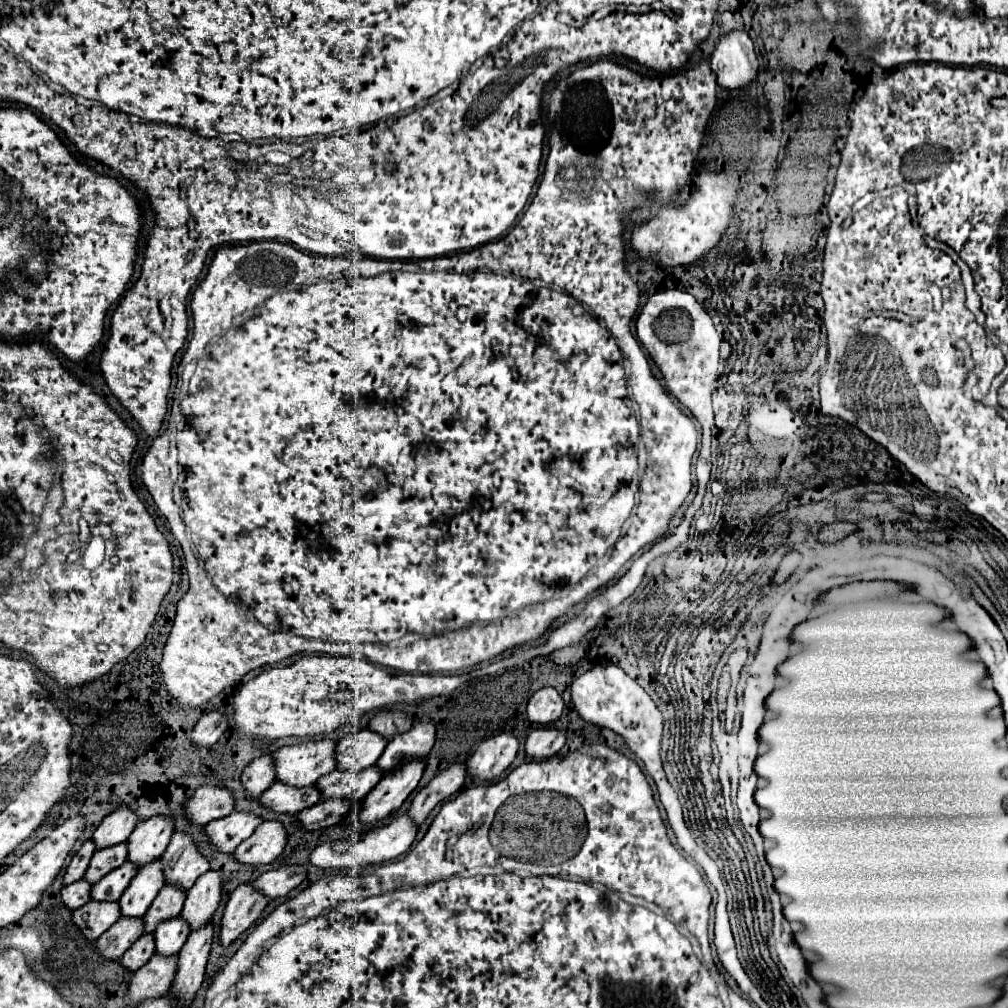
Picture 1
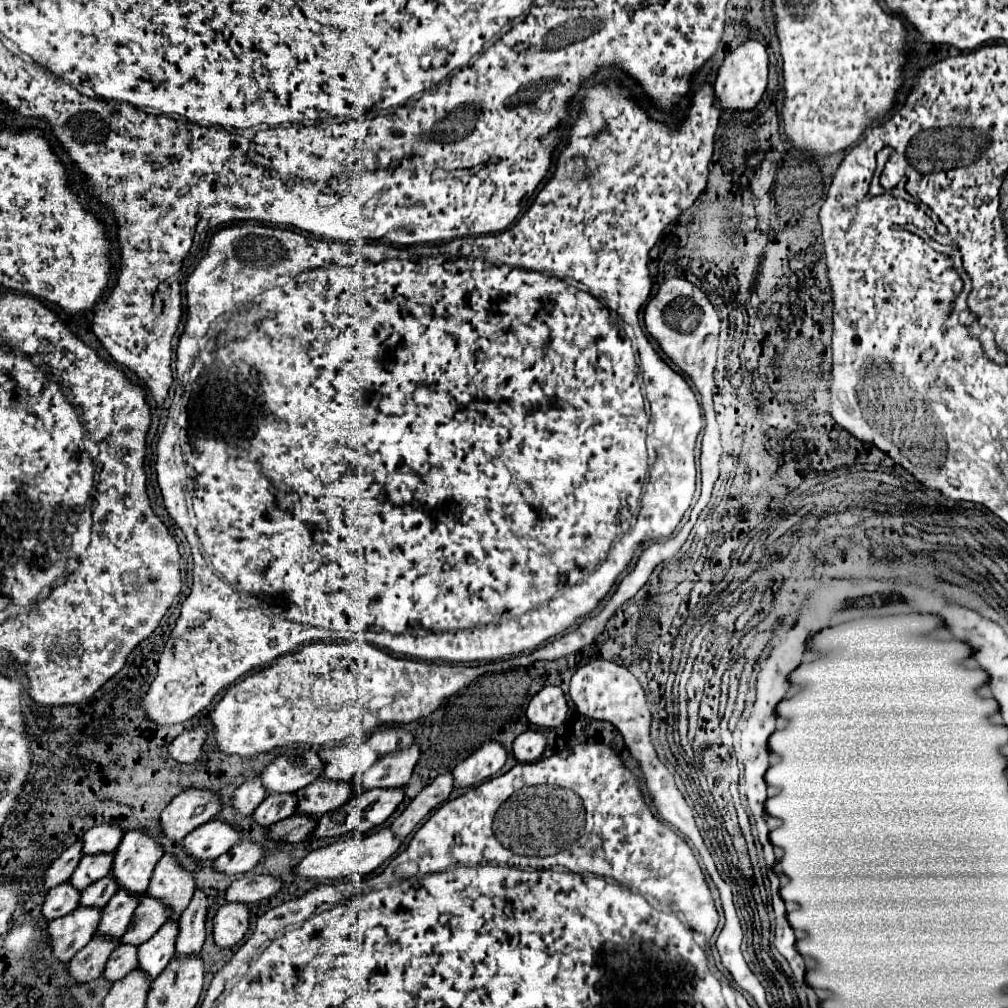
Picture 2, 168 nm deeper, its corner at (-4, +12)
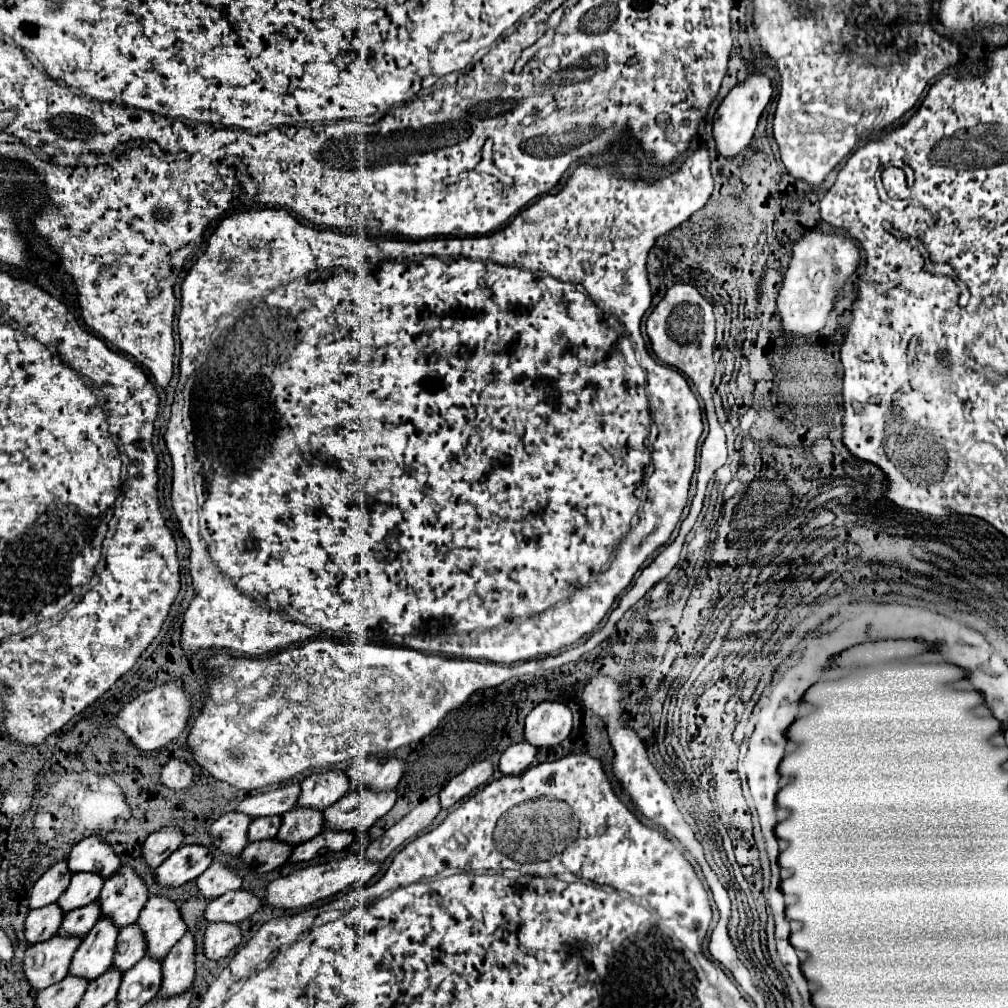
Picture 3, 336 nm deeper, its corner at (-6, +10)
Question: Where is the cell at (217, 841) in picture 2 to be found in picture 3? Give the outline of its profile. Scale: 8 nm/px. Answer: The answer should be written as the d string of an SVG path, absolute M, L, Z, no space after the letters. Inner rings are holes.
M183 844L157 870L155 876L163 886L181 886L195 880L213 862L211 850L201 844Z

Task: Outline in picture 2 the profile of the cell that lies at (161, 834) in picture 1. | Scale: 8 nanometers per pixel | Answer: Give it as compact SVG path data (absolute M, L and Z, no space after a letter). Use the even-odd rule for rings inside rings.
M129 830L125 832L119 850L115 852L109 874L115 878L119 890L145 896L149 878L161 856L161 846L149 834L141 830Z

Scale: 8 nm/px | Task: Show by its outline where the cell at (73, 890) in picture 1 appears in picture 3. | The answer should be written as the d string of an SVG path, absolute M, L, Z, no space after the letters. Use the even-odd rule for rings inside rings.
M47 904L45 908L35 908L27 914L25 920L25 938L29 944L35 942L43 942L49 936L57 934L61 920L63 920L63 912L59 908L59 904Z

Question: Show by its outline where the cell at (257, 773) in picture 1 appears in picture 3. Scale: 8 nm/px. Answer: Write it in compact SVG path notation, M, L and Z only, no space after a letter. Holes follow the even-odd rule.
M231 810L223 814L213 826L211 834L215 836L215 846L221 848L225 854L241 854L247 846L247 828L251 820L243 812Z

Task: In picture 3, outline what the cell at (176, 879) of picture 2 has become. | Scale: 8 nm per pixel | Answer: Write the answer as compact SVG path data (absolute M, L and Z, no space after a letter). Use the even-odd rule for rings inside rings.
M151 896L141 910L137 924L147 936L147 954L155 958L165 958L185 934L185 920L181 920L177 904L165 896Z

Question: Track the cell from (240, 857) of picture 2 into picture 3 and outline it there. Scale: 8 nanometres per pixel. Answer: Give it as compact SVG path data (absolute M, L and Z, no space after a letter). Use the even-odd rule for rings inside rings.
M215 862L197 878L197 886L201 896L219 898L229 890L239 890L243 886L243 878L229 864Z

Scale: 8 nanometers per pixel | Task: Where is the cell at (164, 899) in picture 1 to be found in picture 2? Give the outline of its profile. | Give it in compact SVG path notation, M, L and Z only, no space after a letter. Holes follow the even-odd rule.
M147 896L135 908L131 926L121 936L121 944L139 946L139 944L147 942L165 922L167 922L167 918L163 918L163 904L155 902L155 898Z

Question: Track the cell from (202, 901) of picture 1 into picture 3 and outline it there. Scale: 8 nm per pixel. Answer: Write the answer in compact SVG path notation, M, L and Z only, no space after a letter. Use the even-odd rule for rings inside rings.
M187 934L169 950L163 960L163 982L159 996L175 996L185 992L195 978L195 938Z

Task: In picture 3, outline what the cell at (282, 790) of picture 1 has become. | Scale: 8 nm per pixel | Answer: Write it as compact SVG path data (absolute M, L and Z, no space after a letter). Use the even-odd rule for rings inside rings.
M261 816L261 818L253 820L251 826L249 826L249 842L267 840L267 838L277 836L279 826L281 826L279 816Z

